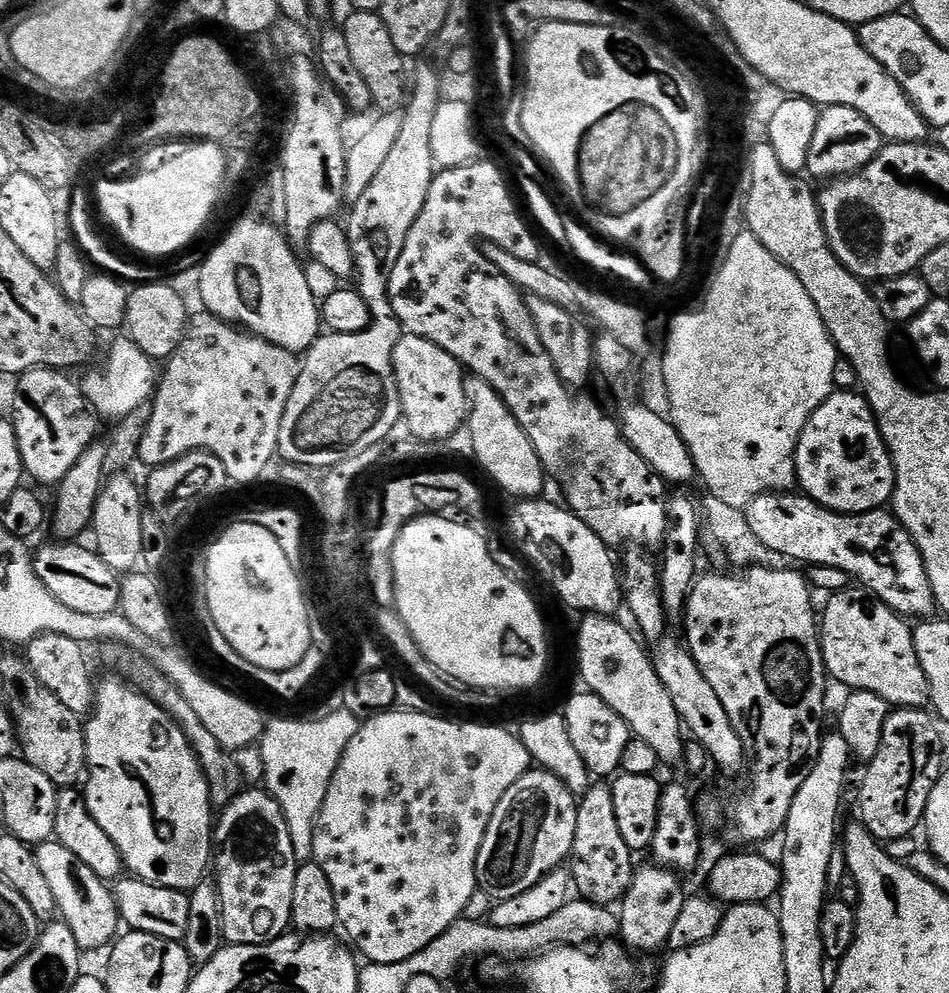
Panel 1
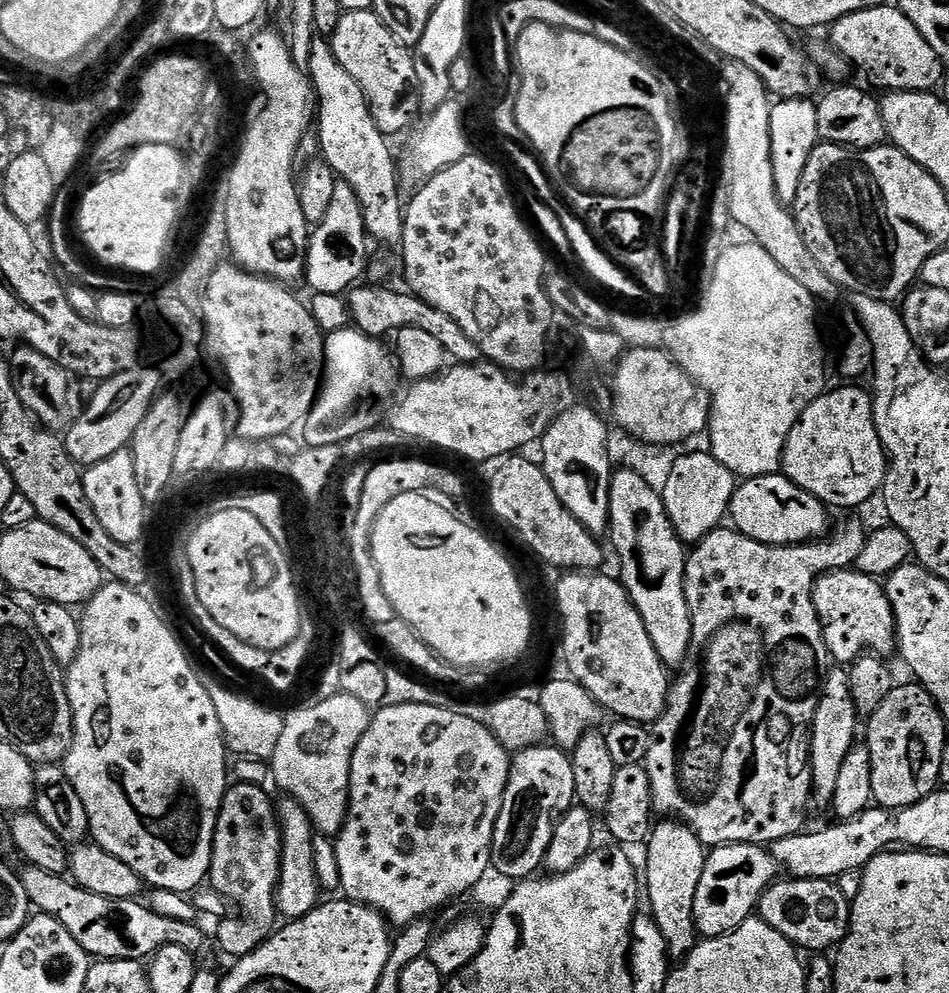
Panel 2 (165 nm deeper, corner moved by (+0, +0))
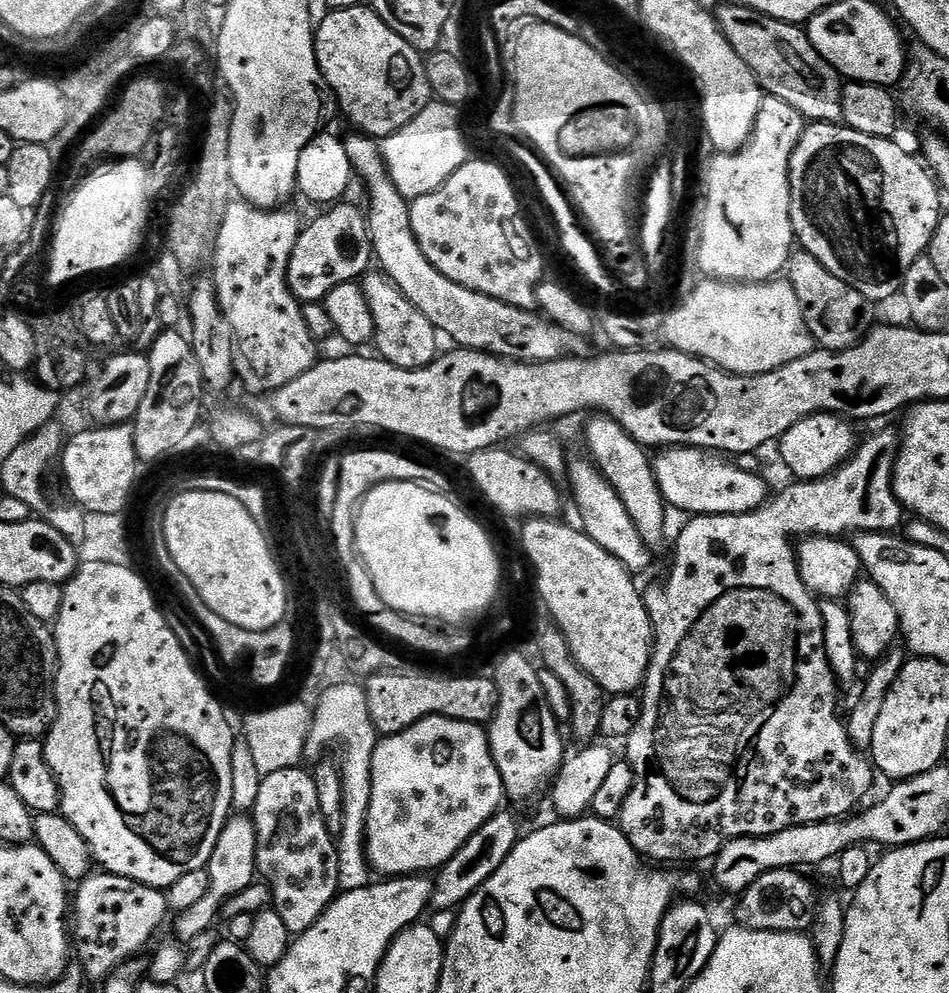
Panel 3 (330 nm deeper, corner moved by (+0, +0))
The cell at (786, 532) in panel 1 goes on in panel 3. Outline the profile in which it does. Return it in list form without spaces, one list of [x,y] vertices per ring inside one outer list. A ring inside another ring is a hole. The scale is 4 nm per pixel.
[[[670,448],[659,453],[655,457],[654,469],[657,486],[664,498],[664,503],[680,512],[688,512],[692,516],[733,516],[734,514],[746,514],[755,512],[757,508],[763,508],[769,499],[768,484],[763,480],[763,475],[755,472],[746,473],[736,468],[735,463],[724,464],[725,457],[707,448]]]

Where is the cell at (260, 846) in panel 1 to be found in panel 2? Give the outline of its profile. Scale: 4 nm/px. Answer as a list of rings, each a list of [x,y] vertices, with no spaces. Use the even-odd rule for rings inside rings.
[[[254,784],[231,785],[219,810],[208,879],[214,892],[240,908],[240,918],[224,918],[217,923],[218,944],[224,953],[232,956],[231,959],[252,953],[271,936],[280,862],[281,830],[275,803]]]

